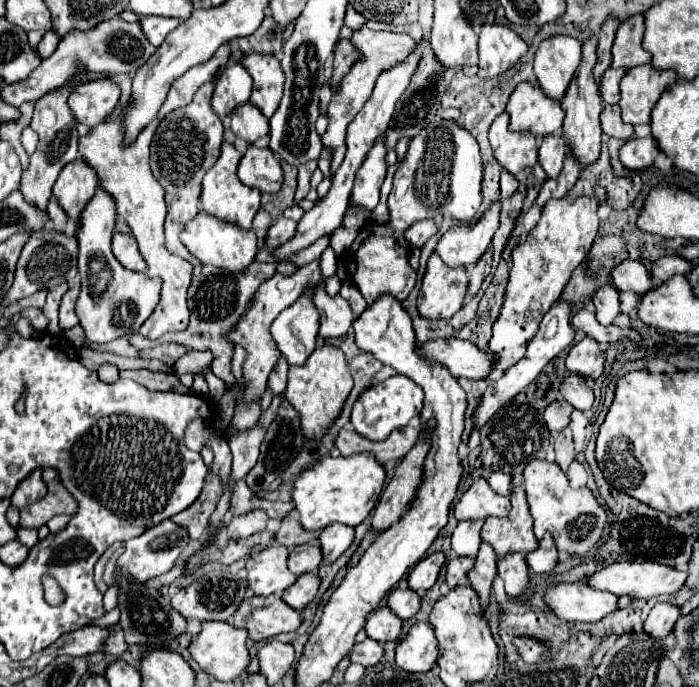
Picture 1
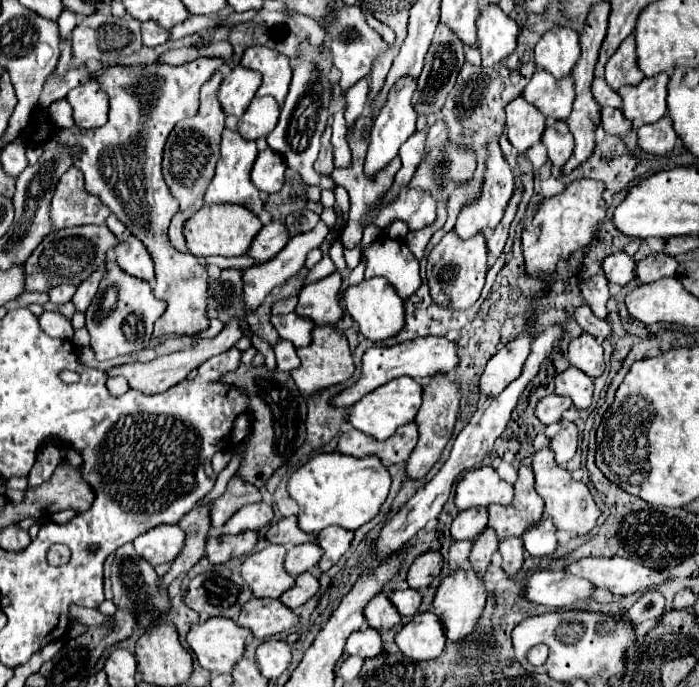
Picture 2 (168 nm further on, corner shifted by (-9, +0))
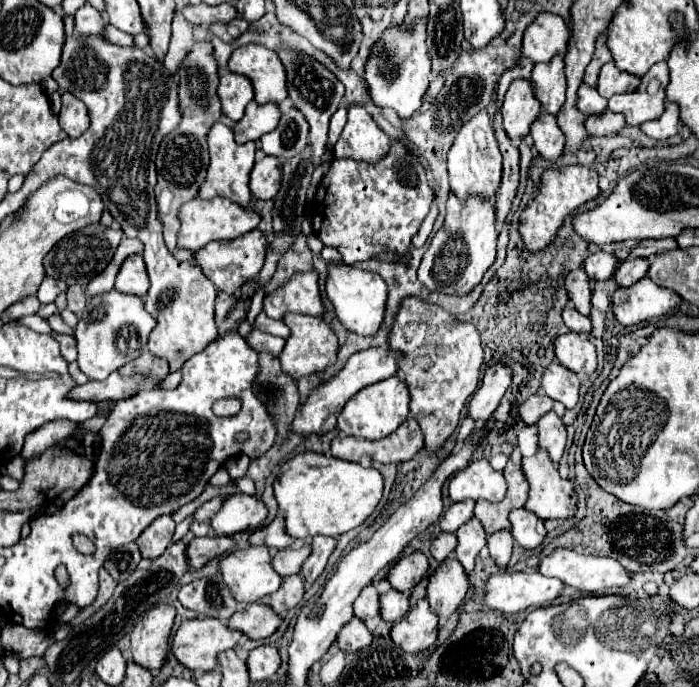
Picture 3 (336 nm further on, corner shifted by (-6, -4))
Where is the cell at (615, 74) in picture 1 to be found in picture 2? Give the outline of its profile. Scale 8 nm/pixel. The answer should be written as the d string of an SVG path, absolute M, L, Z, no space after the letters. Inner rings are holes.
M595 79L591 91L593 91L593 97L599 105L609 105L613 109L621 107L621 97L605 83L605 79Z

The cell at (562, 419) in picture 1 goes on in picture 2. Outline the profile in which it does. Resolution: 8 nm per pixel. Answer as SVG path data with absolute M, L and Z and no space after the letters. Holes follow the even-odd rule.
M553 393L553 395L543 397L543 399L537 403L537 407L535 407L535 417L537 417L541 423L551 425L551 423L561 421L561 413L563 413L565 409L569 409L569 407L571 407L569 399Z

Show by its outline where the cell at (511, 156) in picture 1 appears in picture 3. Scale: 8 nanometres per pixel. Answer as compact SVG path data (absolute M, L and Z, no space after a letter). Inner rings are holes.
M514 79L506 91L500 111L504 119L504 131L514 143L530 135L530 127L540 115L540 103L534 97L532 83L526 79Z

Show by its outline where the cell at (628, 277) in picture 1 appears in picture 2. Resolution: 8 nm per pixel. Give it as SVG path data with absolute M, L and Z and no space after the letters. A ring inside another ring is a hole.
M613 253L605 257L601 263L601 269L605 271L609 283L617 283L617 285L627 285L635 277L633 267L635 261L625 253Z

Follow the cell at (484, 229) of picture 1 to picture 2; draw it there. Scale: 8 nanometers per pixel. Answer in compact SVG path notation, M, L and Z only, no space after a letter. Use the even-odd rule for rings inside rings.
M491 139L487 145L487 163L485 163L485 179L481 185L481 195L473 203L463 205L459 219L457 219L457 225L455 225L457 235L461 235L461 239L467 239L469 235L475 235L477 231L485 231L485 233L493 231L493 227L501 221L501 215L505 211L505 203L509 203L509 195L513 195L513 187L515 187L513 171L503 157L499 141Z

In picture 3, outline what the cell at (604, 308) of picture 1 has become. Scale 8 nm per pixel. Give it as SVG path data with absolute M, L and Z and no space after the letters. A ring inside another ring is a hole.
M576 269L576 271L568 273L568 277L566 277L566 291L568 291L568 297L572 299L572 303L576 305L576 309L582 315L590 315L592 289L590 289L590 277L586 275L586 271Z

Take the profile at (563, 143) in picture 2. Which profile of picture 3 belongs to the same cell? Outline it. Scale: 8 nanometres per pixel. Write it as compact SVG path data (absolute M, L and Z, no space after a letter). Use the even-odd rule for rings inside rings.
M542 111L534 125L530 127L530 135L534 139L536 151L546 159L546 161L556 161L564 153L564 135L556 123L556 117Z

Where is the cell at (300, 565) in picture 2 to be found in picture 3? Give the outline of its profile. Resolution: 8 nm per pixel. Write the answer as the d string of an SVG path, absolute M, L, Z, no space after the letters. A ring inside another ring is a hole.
M300 547L300 549L282 549L276 551L272 557L272 567L280 577L290 577L300 573L302 563L310 557L310 547Z

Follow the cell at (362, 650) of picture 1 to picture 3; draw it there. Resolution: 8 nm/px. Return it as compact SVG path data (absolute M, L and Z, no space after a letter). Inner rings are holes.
M354 617L350 623L346 623L342 627L336 641L344 653L358 653L360 649L370 647L372 633L368 631L368 627L358 617Z

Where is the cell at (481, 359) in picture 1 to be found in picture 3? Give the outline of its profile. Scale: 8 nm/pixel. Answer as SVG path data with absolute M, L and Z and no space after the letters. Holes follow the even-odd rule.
M372 347L366 351L358 351L354 353L348 363L344 365L344 369L332 377L330 381L322 383L320 387L316 387L308 401L300 407L300 413L296 415L294 423L292 423L292 431L298 431L302 435L310 435L310 433L326 433L330 429L336 427L336 419L340 415L340 411L344 409L346 401L356 395L360 389L380 383L388 377L396 377L398 375L398 361L402 359L402 353L394 351L394 349L384 349L384 347Z

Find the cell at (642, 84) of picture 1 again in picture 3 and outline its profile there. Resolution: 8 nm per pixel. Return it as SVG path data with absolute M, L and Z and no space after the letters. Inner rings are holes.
M658 63L654 65L654 69L650 69L648 75L642 77L642 83L636 91L610 97L608 109L614 113L622 113L628 125L642 125L646 121L658 119L666 109L666 85L668 85L668 67L666 63ZM652 77L660 79L660 89L656 95L646 93L646 85Z

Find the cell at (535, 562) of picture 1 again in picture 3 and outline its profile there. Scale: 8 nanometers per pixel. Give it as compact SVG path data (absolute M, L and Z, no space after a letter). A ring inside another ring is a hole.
M514 509L510 513L510 523L512 523L512 537L526 551L536 549L546 539L544 521L526 509Z

